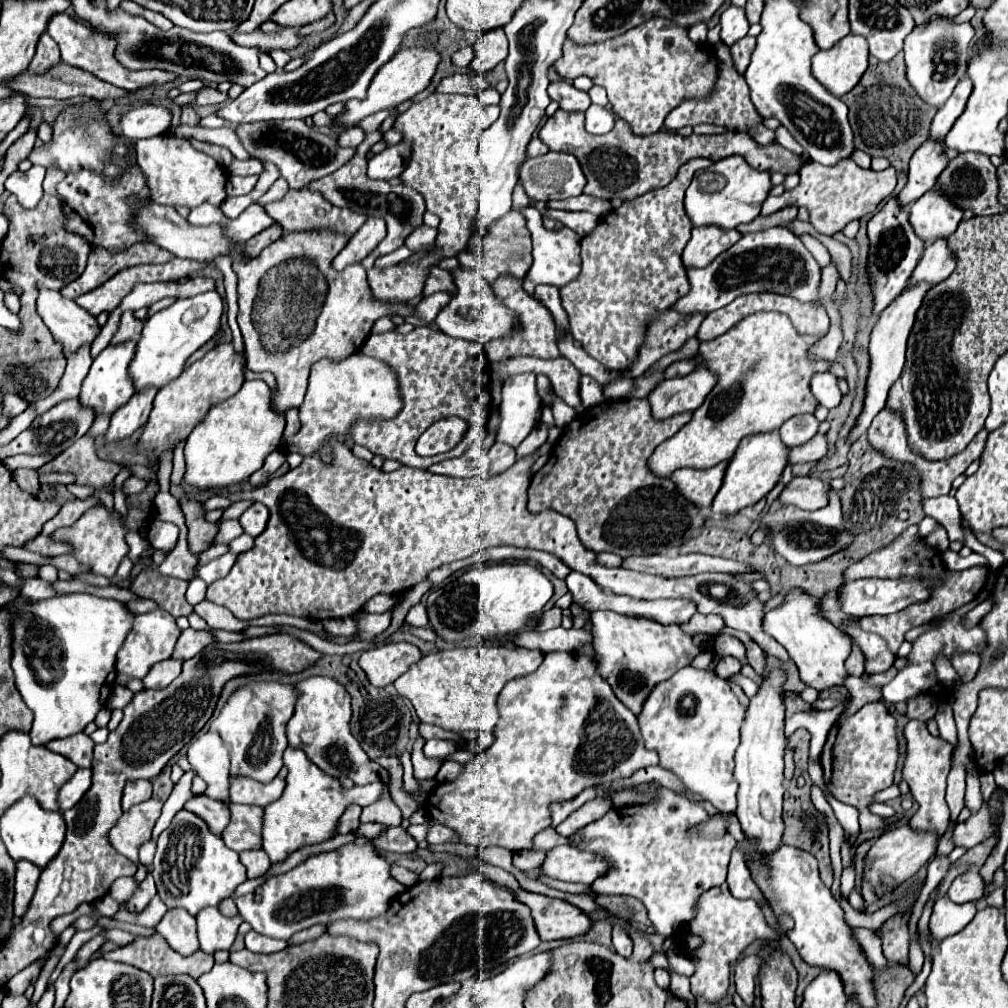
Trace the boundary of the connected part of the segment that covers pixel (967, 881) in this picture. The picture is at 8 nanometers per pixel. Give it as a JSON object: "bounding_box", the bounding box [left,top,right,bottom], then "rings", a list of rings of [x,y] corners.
{"bounding_box":[948,871,984,903],"rings":[[[966,871],[964,875],[958,875],[948,889],[948,897],[954,903],[978,901],[982,895],[984,895],[984,881],[978,873],[972,873],[972,871]]]}

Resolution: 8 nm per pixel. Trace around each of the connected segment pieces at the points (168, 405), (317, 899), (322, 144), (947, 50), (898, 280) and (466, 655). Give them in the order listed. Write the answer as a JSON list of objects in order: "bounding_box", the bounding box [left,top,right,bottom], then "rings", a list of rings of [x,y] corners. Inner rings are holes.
[{"bounding_box":[140,341,244,455],"rings":[[[232,341],[230,343],[218,343],[202,359],[192,363],[178,379],[174,379],[166,389],[160,389],[154,399],[154,409],[150,413],[150,419],[144,427],[144,433],[140,437],[140,449],[154,449],[156,455],[164,453],[166,449],[174,449],[180,439],[186,439],[190,431],[206,417],[208,409],[238,393],[238,389],[244,383],[244,355],[234,351]]]},{"bounding_box":[236,845,406,939],"rings":[[[344,845],[336,851],[314,855],[288,873],[270,877],[254,893],[236,899],[244,921],[266,937],[290,939],[296,931],[336,919],[374,919],[386,913],[390,901],[406,887],[390,877],[390,865],[370,845]]]},{"bounding_box":[236,121,356,189],"rings":[[[268,121],[268,123],[248,123],[248,125],[238,125],[236,135],[240,137],[244,149],[256,157],[256,159],[266,159],[274,163],[282,177],[288,181],[292,189],[302,189],[310,181],[322,179],[354,157],[356,149],[342,149],[336,139],[322,135],[308,127],[304,121]]]},{"bounding_box":[904,17,974,107],"rings":[[[930,17],[926,25],[916,27],[904,41],[906,75],[916,93],[930,105],[940,107],[954,91],[956,83],[966,75],[970,59],[970,41],[974,27],[970,23],[954,23],[950,17]]]},{"bounding_box":[868,197,924,313],"rings":[[[890,197],[888,203],[868,221],[868,237],[870,237],[870,255],[868,255],[868,271],[874,283],[874,313],[882,313],[908,285],[908,279],[918,265],[924,241],[914,233],[908,221],[908,207],[902,207],[896,197]]]},{"bounding_box":[394,647,544,733],"rings":[[[466,647],[452,651],[438,651],[422,657],[418,665],[410,667],[394,687],[408,697],[416,709],[420,723],[436,725],[454,733],[460,731],[492,731],[498,721],[496,699],[502,687],[516,677],[534,673],[544,661],[542,651],[522,647]]]}]

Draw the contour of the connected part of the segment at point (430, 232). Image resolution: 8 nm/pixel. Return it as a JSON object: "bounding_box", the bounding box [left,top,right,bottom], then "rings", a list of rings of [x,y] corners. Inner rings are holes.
{"bounding_box":[406,225,436,251],"rings":[[[422,225],[420,229],[414,231],[414,235],[410,239],[406,239],[406,245],[408,245],[408,249],[418,251],[418,249],[422,249],[426,245],[432,247],[434,245],[434,239],[436,239],[436,229],[432,229],[428,225]]]}

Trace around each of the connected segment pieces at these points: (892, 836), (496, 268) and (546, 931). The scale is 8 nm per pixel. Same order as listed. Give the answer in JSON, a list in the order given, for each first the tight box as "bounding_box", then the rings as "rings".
[{"bounding_box":[864,823,940,889],"rings":[[[904,823],[904,825],[900,825],[900,827],[892,829],[892,831],[884,833],[882,837],[878,837],[874,841],[874,845],[870,847],[870,851],[866,853],[866,859],[864,859],[864,875],[870,881],[872,889],[882,885],[880,877],[884,877],[884,875],[890,875],[896,883],[904,883],[906,879],[910,879],[936,853],[938,839],[940,839],[938,833],[916,831],[908,823]]]},{"bounding_box":[468,211,533,285],"rings":[[[510,211],[508,217],[496,221],[486,237],[471,237],[468,250],[475,259],[478,259],[478,275],[482,275],[482,279],[488,281],[488,285],[492,285],[504,274],[523,279],[533,262],[532,239],[530,231],[526,229],[526,219],[522,217],[522,213],[514,213],[514,211]]]},{"bounding_box":[482,865,590,941],"rings":[[[482,865],[484,867],[484,877],[490,879],[490,881],[496,881],[498,885],[504,885],[508,889],[512,889],[514,893],[514,899],[516,901],[522,901],[524,905],[530,907],[532,911],[532,917],[534,917],[534,923],[536,923],[536,929],[538,929],[538,937],[542,941],[554,941],[554,939],[570,939],[570,937],[576,937],[576,935],[582,935],[590,929],[590,917],[586,913],[582,913],[578,907],[566,903],[566,901],[560,901],[560,899],[550,899],[550,897],[544,897],[544,895],[536,895],[536,893],[528,893],[524,889],[520,889],[518,881],[514,879],[512,873],[504,871],[504,869],[498,869],[498,867],[488,867],[488,865]]]}]

